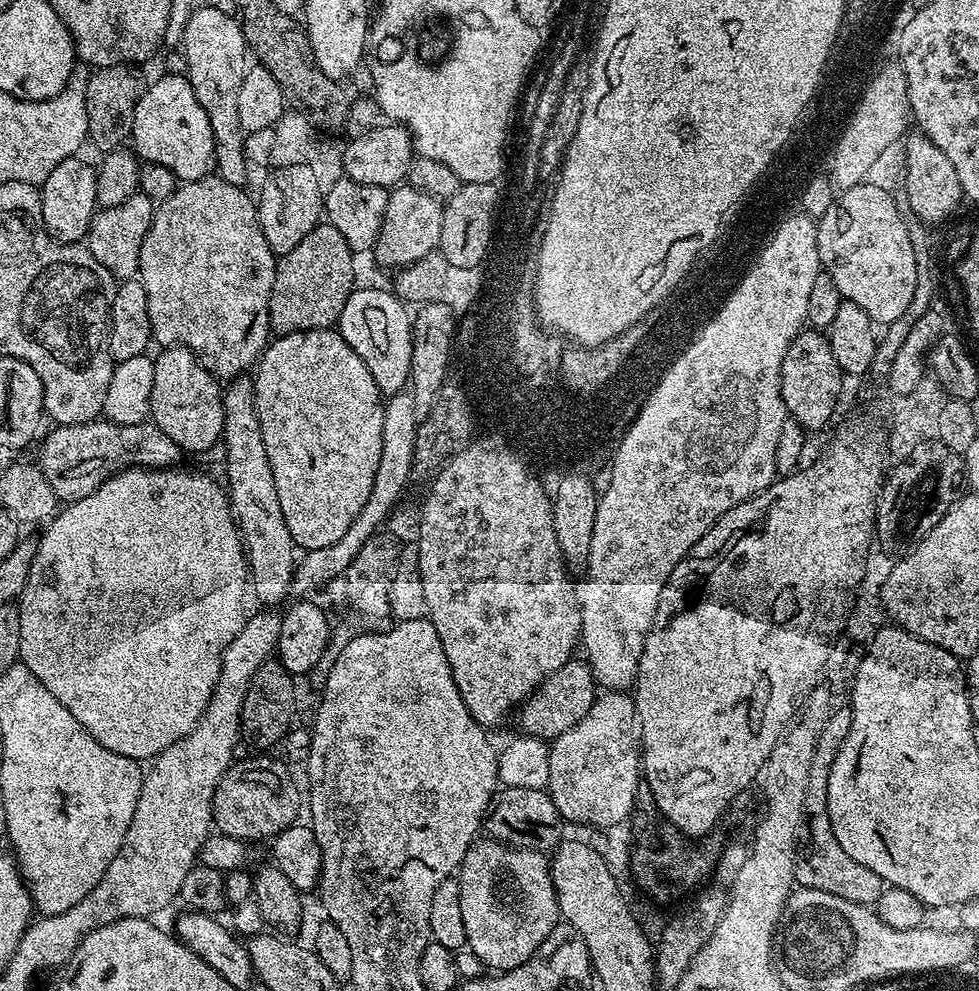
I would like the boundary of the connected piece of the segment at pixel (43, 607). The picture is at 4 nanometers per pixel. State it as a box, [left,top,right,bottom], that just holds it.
[19,466,249,762]

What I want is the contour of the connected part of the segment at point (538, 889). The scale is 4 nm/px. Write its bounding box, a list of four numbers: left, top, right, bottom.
[458,839,561,973]

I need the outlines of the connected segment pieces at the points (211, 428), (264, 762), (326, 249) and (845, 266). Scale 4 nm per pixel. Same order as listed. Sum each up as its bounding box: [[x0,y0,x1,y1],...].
[[150,346,224,453],[212,756,296,842],[268,222,358,336],[818,182,918,326]]

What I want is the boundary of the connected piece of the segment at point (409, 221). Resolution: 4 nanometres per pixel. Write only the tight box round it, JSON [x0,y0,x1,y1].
[374,182,444,270]

